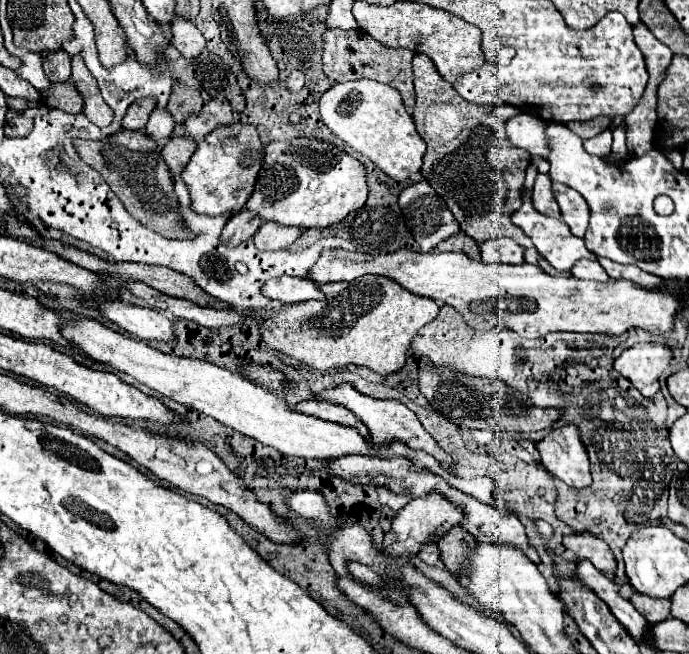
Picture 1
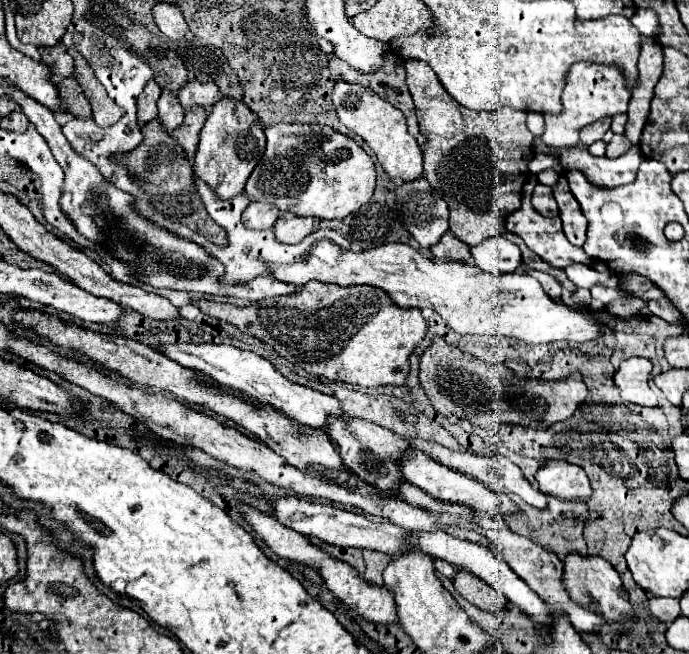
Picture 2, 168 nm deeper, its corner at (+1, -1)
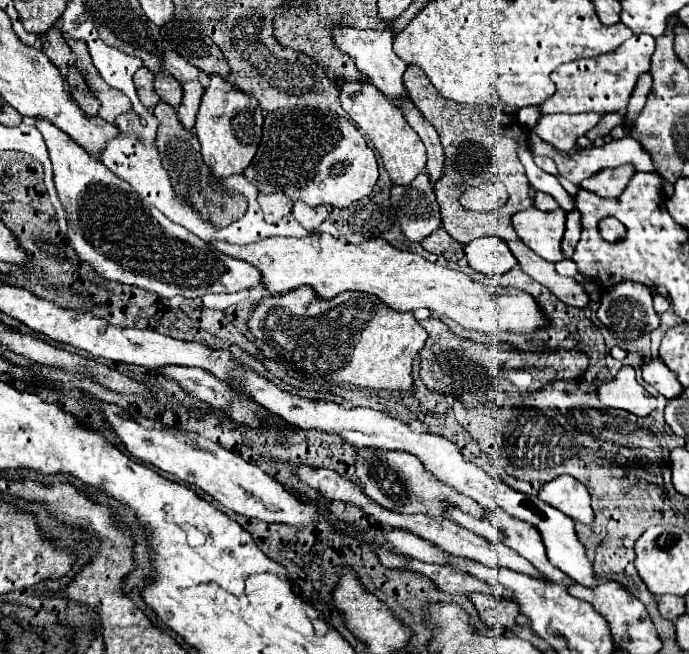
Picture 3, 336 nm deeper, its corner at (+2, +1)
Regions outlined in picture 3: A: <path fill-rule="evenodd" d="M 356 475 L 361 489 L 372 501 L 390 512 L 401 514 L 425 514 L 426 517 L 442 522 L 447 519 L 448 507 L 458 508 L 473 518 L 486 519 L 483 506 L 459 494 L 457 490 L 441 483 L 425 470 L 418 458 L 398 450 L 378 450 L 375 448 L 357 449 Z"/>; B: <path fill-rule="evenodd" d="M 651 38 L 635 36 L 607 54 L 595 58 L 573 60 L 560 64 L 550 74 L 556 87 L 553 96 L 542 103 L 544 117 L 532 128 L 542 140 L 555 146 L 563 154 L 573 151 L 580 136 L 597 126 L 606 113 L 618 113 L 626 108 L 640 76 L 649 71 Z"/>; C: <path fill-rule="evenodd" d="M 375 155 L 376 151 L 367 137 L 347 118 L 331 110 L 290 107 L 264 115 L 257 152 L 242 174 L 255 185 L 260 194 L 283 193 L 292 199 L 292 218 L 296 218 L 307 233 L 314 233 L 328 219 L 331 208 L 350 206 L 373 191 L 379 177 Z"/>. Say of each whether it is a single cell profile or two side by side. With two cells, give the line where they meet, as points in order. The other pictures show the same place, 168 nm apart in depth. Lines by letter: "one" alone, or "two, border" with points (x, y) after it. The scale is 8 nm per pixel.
A: one
B: two, border (605, 113), (593, 111), (579, 113), (551, 112), (544, 115)
C: two, border (294, 201), (304, 201), (311, 206), (326, 204), (330, 208)

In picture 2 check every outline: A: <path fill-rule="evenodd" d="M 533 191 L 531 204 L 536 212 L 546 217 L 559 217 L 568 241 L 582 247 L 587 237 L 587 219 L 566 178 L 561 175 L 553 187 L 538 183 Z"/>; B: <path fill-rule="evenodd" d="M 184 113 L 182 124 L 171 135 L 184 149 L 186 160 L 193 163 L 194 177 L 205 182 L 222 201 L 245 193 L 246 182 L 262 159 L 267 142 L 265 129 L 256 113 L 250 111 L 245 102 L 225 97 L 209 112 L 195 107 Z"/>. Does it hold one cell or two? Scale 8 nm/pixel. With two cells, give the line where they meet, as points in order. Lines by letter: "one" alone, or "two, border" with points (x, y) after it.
A: two, border (552, 187), (552, 195), (557, 204), (559, 216)
B: two, border (208, 112), (199, 131), (199, 140), (192, 161)

